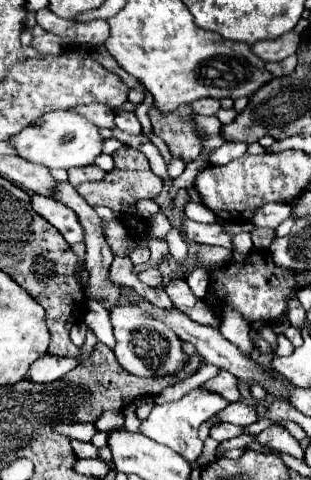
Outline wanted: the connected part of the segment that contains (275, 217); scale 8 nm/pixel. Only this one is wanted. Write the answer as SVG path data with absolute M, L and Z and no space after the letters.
M265 204L261 206L255 216L251 218L251 222L255 226L267 226L267 228L275 228L281 222L285 222L291 214L291 206L289 204Z

